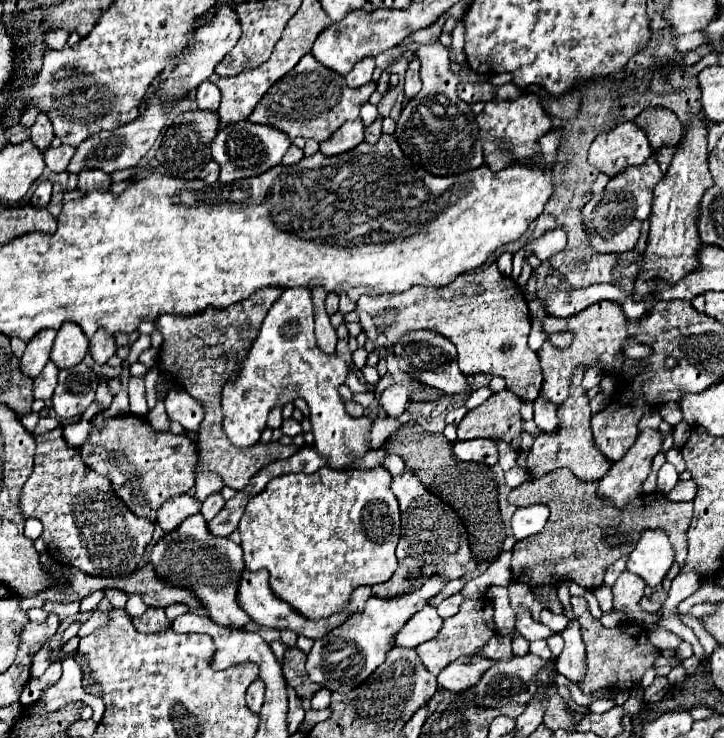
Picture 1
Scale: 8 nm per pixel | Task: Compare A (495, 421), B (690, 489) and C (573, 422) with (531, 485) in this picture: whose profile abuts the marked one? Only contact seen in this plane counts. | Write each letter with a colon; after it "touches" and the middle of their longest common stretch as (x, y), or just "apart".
A: apart
B: touches (675, 501)
C: touches (569, 470)

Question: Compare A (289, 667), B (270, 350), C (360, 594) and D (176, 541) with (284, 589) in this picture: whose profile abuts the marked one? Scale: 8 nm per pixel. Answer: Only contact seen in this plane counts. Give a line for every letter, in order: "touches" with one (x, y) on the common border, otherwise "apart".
A: apart
B: touches (335, 467)
C: touches (353, 591)
D: touches (243, 556)

